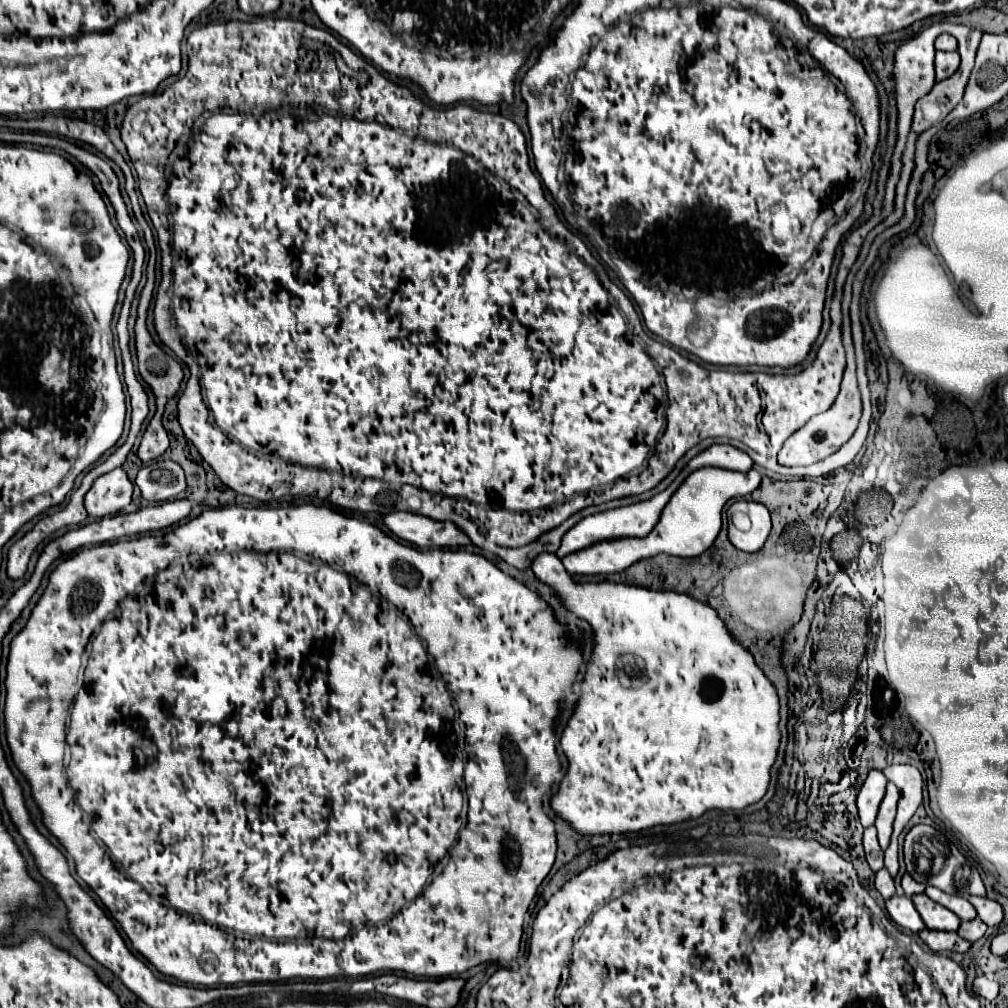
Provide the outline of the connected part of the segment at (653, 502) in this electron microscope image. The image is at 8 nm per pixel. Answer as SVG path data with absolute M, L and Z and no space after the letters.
M677 483L669 485L665 491L657 493L655 497L647 499L647 501L641 501L641 503L635 503L635 505L627 505L627 507L619 507L619 509L611 509L611 511L605 511L605 513L597 513L597 515L591 515L591 517L585 517L581 519L575 527L571 527L565 537L561 539L561 547L557 549L557 557L563 559L563 555L569 555L569 553L575 553L579 549L585 549L597 541L605 541L605 539L619 539L619 537L645 537L649 535L649 531L657 525L659 521L659 515L663 511L663 507L667 505L667 501L671 499L671 495L677 491Z

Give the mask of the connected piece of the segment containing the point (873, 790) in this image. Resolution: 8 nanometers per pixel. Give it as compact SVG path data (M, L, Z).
M869 771L867 781L863 783L859 797L857 797L857 809L859 809L859 821L863 827L871 827L875 823L879 803L883 801L887 787L887 779L881 771Z

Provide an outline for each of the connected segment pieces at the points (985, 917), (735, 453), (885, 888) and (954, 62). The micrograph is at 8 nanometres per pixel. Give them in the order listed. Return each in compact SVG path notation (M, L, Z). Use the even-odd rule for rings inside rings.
M967 897L967 901L977 909L977 917L993 927L993 925L999 925L1003 921L1003 909L997 901L993 899L987 899L987 897Z
M711 445L709 449L695 455L685 467L717 467L729 471L749 471L753 467L753 459L737 447Z
M881 869L877 875L875 875L875 887L877 891L883 895L883 899L891 899L895 895L895 885L893 885L893 877Z
M939 51L935 55L935 73L937 73L937 81L943 81L947 77L951 77L955 71L959 69L959 53L943 53Z

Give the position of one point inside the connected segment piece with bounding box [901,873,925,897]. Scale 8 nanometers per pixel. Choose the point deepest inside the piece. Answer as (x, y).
(911, 887)

